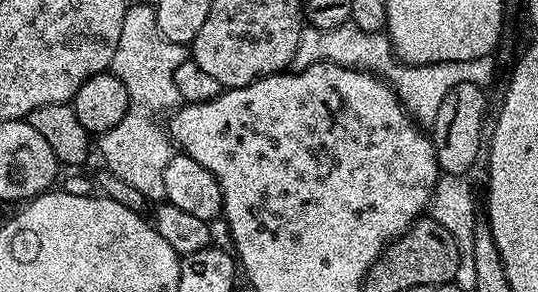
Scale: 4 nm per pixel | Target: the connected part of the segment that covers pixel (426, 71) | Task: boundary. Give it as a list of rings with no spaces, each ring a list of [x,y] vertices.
[[[347,24],[340,28],[312,28],[306,26],[300,36],[300,44],[296,44],[296,56],[292,56],[289,69],[293,72],[304,72],[304,68],[312,68],[312,64],[331,62],[337,66],[347,66],[353,70],[364,70],[387,82],[394,91],[402,106],[415,122],[423,127],[433,127],[436,112],[440,112],[440,104],[444,96],[456,88],[456,84],[476,84],[489,87],[494,78],[493,57],[476,60],[460,60],[459,62],[437,62],[423,66],[409,66],[399,58],[389,37],[382,32],[364,32],[364,28],[356,28]]]

